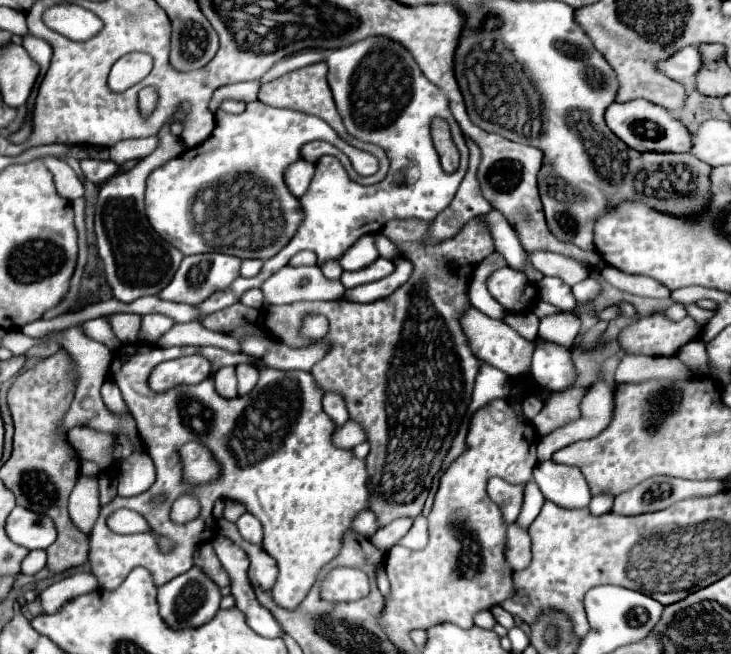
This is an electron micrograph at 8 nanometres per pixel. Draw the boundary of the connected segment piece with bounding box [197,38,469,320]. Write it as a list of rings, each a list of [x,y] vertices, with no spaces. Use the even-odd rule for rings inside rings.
[[[365,38],[361,42],[349,44],[347,48],[333,50],[327,58],[327,64],[329,86],[347,132],[357,140],[381,146],[389,162],[403,164],[403,170],[401,174],[393,174],[393,166],[389,166],[389,174],[381,184],[361,186],[347,178],[347,172],[335,157],[321,157],[315,164],[314,179],[311,181],[315,186],[309,186],[309,190],[299,198],[303,208],[303,222],[299,224],[295,236],[281,252],[265,260],[261,272],[255,278],[237,278],[233,286],[211,294],[205,302],[197,304],[199,320],[239,302],[245,290],[259,288],[301,250],[313,250],[319,258],[319,264],[329,258],[341,258],[357,238],[363,234],[377,234],[385,222],[409,218],[431,222],[451,204],[469,166],[469,148],[459,124],[449,110],[445,94],[441,94],[441,90],[423,76],[413,56],[401,44],[387,38]],[[433,118],[443,118],[451,126],[453,140],[461,152],[461,166],[455,174],[443,172],[439,154],[433,148],[429,134]]]

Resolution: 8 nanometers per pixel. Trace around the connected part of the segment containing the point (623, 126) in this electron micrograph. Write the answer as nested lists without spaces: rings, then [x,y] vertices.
[[[631,100],[631,102],[613,102],[605,112],[605,122],[609,130],[619,136],[629,148],[639,152],[689,152],[691,134],[687,128],[669,116],[669,112],[649,100]]]

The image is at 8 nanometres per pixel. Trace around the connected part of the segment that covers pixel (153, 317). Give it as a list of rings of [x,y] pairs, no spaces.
[[[147,314],[141,318],[141,332],[139,340],[155,344],[169,328],[173,326],[173,320],[163,314]]]

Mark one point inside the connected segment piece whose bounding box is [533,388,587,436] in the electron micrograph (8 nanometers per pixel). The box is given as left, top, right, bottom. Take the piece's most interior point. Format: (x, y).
(560, 408)

